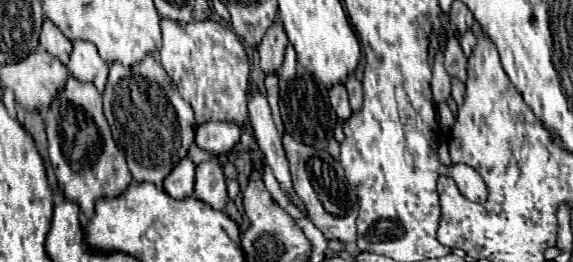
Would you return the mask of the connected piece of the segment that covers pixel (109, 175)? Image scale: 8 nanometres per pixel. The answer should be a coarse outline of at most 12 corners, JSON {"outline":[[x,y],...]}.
{"outline":[[93,83],[45,113],[63,195],[87,219],[131,183]]}

